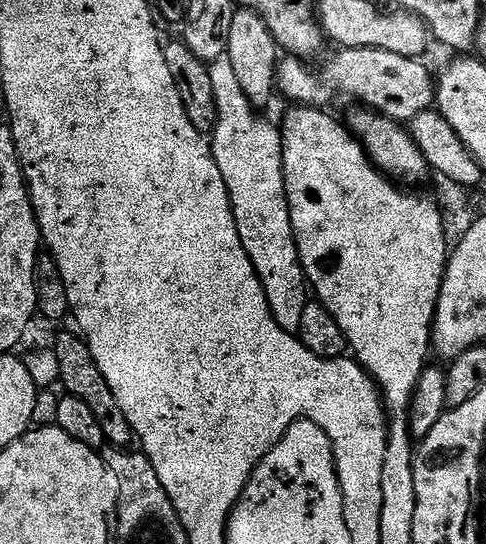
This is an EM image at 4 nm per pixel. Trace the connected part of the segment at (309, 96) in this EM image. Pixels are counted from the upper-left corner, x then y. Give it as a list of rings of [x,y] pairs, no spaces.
[[[362,48],[361,50],[341,49],[321,70],[311,70],[311,65],[305,64],[301,59],[291,56],[285,57],[279,63],[276,71],[276,84],[281,95],[284,94],[300,108],[328,108],[331,102],[339,98],[361,98],[365,107],[379,112],[394,122],[408,124],[418,117],[420,113],[426,113],[433,109],[436,101],[437,83],[434,74],[431,74],[420,58],[407,58],[398,56],[398,52],[386,52],[378,48]]]

